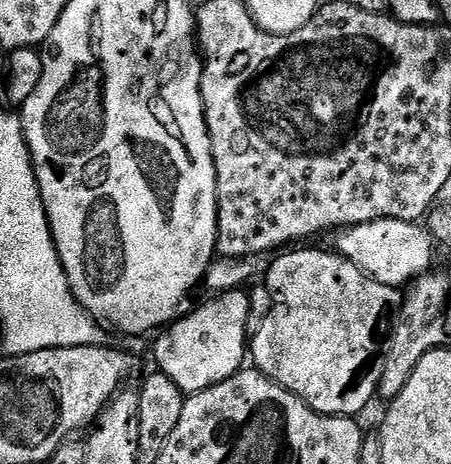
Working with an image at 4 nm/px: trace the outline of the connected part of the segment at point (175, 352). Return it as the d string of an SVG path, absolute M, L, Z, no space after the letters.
M241 289L210 296L206 305L199 306L186 317L178 316L158 336L162 337L153 345L156 368L183 394L210 389L241 372L247 361L247 342L250 340L247 333L249 298L250 294Z

